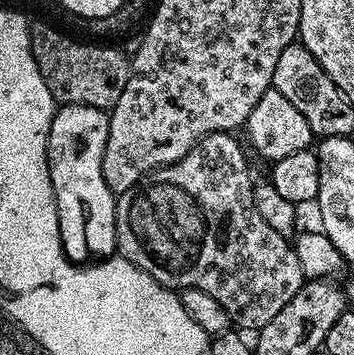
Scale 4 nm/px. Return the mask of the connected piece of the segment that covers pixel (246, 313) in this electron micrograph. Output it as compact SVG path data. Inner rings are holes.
M216 131L200 139L179 161L150 171L132 187L127 209L125 199L118 194L117 251L131 265L178 293L187 289L211 293L238 328L246 327L253 333L295 297L306 277L294 244L259 217L253 204L255 183L249 180L246 148L237 144L237 137ZM169 199L175 201L179 213L201 199L203 209L213 215L213 227L197 227L197 241L181 241L181 277L167 259L167 215L163 213L169 213Z

